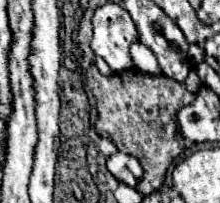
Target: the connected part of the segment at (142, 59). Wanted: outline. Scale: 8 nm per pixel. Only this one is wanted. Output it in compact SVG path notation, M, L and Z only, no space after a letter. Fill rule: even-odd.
M133 43L131 45L131 57L135 67L145 73L145 75L161 75L157 57L151 53L151 49L147 49L143 43Z

